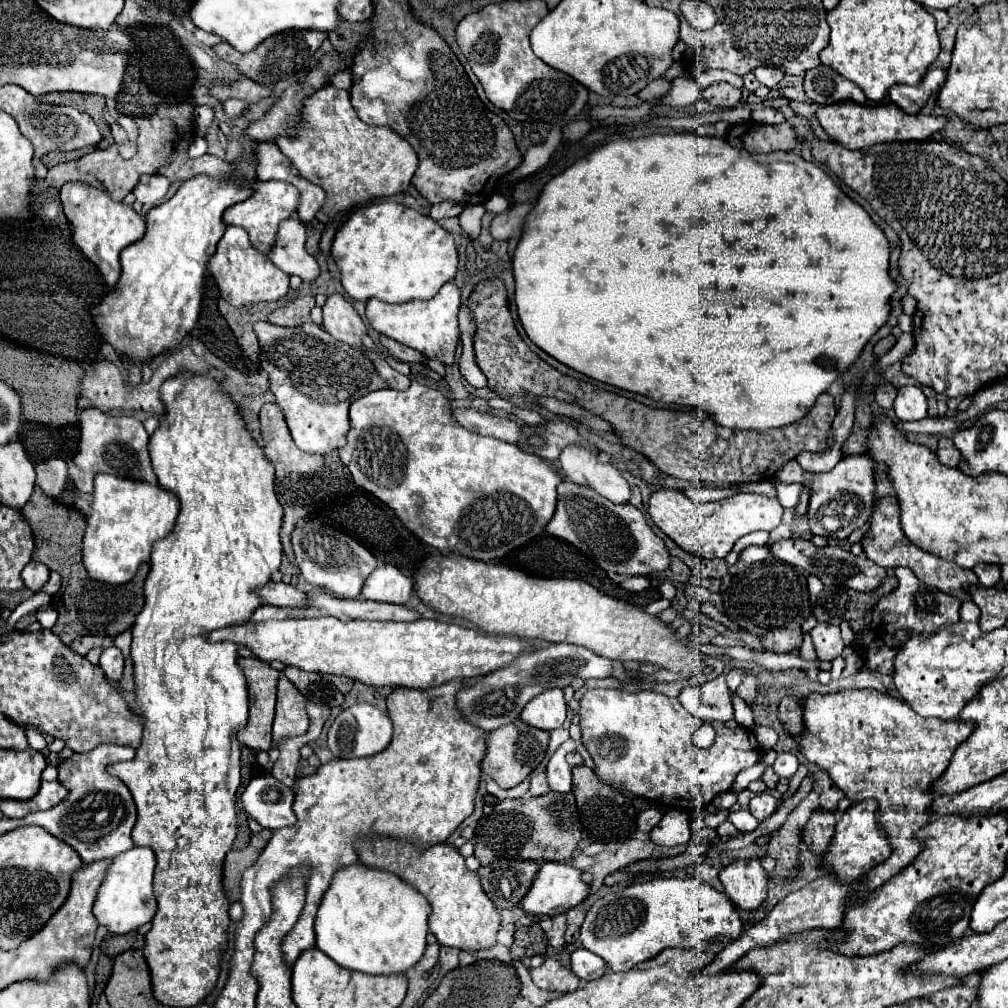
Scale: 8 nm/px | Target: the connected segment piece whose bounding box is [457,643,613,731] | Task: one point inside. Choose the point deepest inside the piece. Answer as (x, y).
(496, 699)

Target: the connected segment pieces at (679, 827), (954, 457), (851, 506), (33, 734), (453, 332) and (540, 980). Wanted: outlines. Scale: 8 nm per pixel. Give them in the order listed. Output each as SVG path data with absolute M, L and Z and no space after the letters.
M669 811L659 821L659 827L649 833L649 837L653 843L667 847L687 843L691 837L691 821L683 811Z
M941 437L939 439L939 449L937 449L937 459L947 465L947 467L957 467L959 463L959 451L955 451L955 445L951 439Z
M867 453L857 455L845 455L829 473L823 475L811 475L797 463L795 459L789 461L777 473L776 477L782 483L800 482L811 487L811 499L809 499L809 527L813 535L821 535L825 539L847 539L855 529L865 525L871 519L873 507L875 507L875 461Z
M25 727L25 735L27 735L27 739L29 739L29 745L31 745L31 749L37 749L37 751L41 751L47 743L45 743L45 739L43 739L43 735L37 731L37 729L31 729L31 727Z
M449 281L441 287L441 291L429 301L415 301L415 303L383 303L379 299L367 301L367 319L371 327L407 347L421 351L429 359L437 359L443 365L451 365L455 361L457 343L461 339L459 329L459 307L461 307L461 291L459 287Z
M547 955L543 957L541 967L531 971L531 977L539 989L569 993L569 991L575 991L581 987L581 979L577 975L573 975L571 969L567 969L557 959L547 957Z

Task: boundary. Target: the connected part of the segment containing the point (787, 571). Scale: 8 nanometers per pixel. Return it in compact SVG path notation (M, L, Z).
M769 557L761 563L739 567L735 575L731 575L731 583L721 593L723 609L729 619L733 619L737 625L745 627L745 631L757 635L763 643L763 647L771 653L789 653L793 649L799 649L803 643L803 621L811 615L811 601L809 601L809 589L807 589L807 577L803 569L793 567L789 563L783 563L777 557Z

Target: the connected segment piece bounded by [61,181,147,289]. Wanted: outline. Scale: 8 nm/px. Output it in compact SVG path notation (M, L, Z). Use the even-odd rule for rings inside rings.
M71 181L61 187L61 203L63 203L63 211L69 219L69 223L73 225L75 245L79 245L79 249L99 267L105 283L111 289L115 289L117 281L121 277L119 255L125 247L143 239L143 235L147 231L145 219L139 213L135 213L129 205L113 201L107 195L107 191L101 191L89 183L81 183L81 181Z

